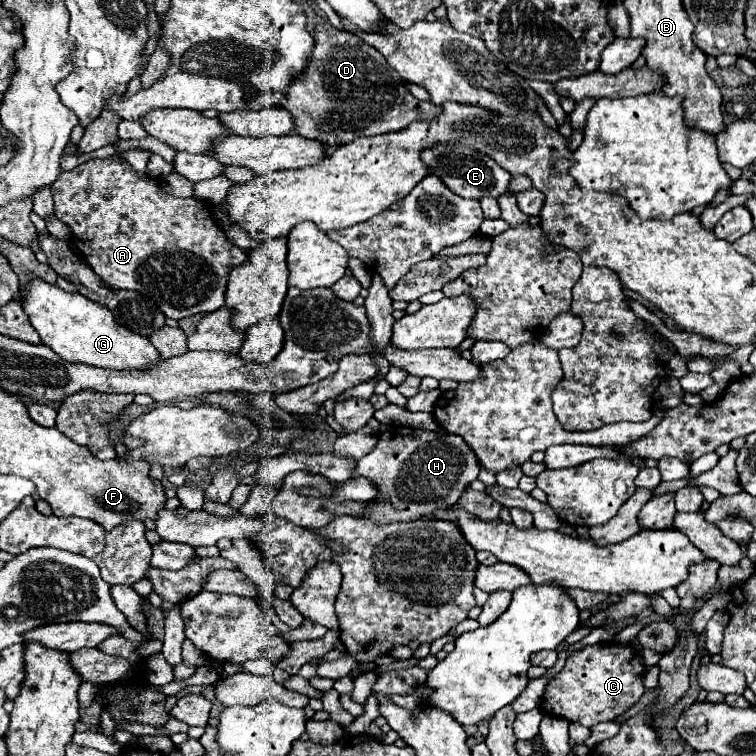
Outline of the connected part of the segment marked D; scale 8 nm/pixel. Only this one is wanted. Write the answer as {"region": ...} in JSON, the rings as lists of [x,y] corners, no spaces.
{"region":[[[328,21],[314,27],[314,49],[310,51],[306,65],[308,67],[298,73],[296,79],[286,87],[284,99],[280,103],[280,107],[290,111],[294,119],[294,133],[304,139],[314,139],[328,147],[344,145],[356,137],[400,131],[416,119],[434,119],[440,113],[440,107],[436,107],[434,103],[418,101],[408,91],[406,81],[388,65],[388,61],[374,47],[370,47],[364,39],[346,29],[336,29]]]}

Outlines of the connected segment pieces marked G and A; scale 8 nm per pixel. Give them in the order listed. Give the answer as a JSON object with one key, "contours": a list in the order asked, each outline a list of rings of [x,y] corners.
{"contours":[[[[30,279],[30,287],[20,303],[32,327],[38,331],[42,343],[68,361],[118,371],[150,371],[164,361],[148,337],[142,337],[118,325],[106,307],[90,303],[90,299],[80,293],[70,295],[56,285],[42,283],[42,279]]],[[[106,157],[106,159],[90,159],[78,167],[74,167],[72,171],[66,171],[62,173],[56,183],[52,185],[52,195],[54,195],[54,215],[66,223],[72,231],[72,239],[70,243],[74,243],[74,247],[80,251],[80,255],[86,259],[86,263],[92,267],[92,271],[102,279],[102,283],[110,289],[132,289],[132,291],[138,291],[146,297],[150,297],[158,309],[170,317],[170,319],[184,319],[184,317],[190,317],[190,315],[196,315],[196,313],[212,313],[216,309],[220,309],[224,305],[224,293],[226,293],[226,277],[230,273],[232,267],[238,267],[242,265],[248,257],[246,257],[246,251],[238,249],[236,245],[232,245],[224,231],[218,227],[216,219],[214,219],[214,213],[208,209],[210,203],[206,201],[200,201],[200,199],[180,199],[180,197],[174,197],[174,195],[168,195],[166,191],[162,191],[158,179],[154,177],[148,177],[148,175],[138,175],[124,159],[118,159],[118,157]]]]}

